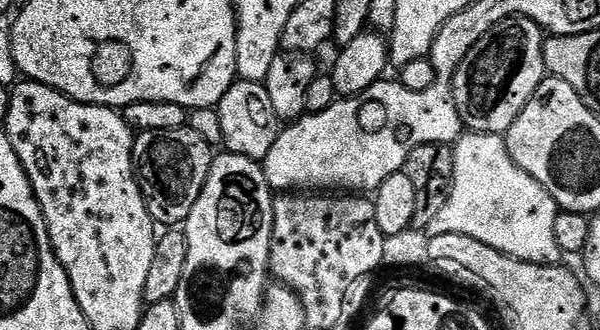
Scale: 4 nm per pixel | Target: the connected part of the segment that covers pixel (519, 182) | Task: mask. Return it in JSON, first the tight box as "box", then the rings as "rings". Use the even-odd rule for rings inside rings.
{"box":[427,133,563,265],"rings":[[[465,133],[453,147],[453,188],[449,191],[443,209],[439,209],[439,217],[431,221],[427,231],[430,236],[463,233],[519,261],[557,265],[563,259],[555,235],[558,214],[558,205],[549,198],[547,189],[539,185],[535,177],[515,165],[502,136]],[[460,207],[469,211],[473,220],[465,219],[460,223]],[[536,211],[537,227],[525,231],[525,215],[533,215]],[[512,215],[513,220],[509,220]]]}

